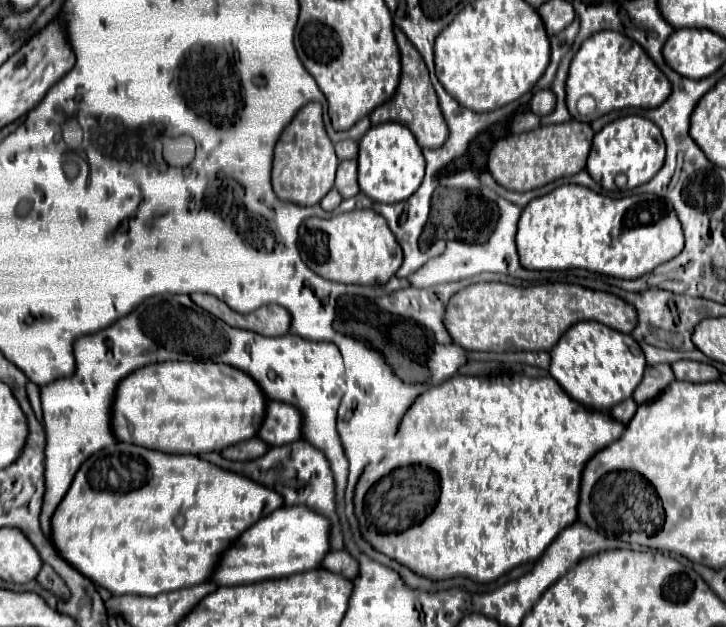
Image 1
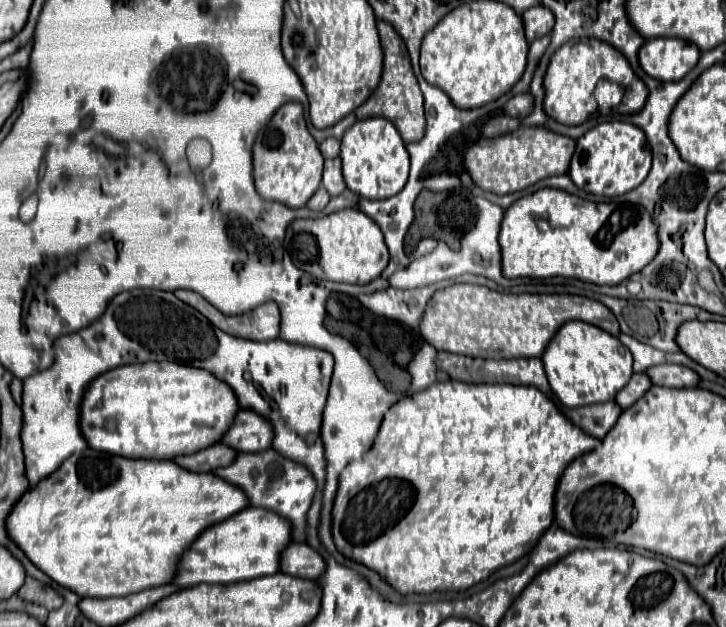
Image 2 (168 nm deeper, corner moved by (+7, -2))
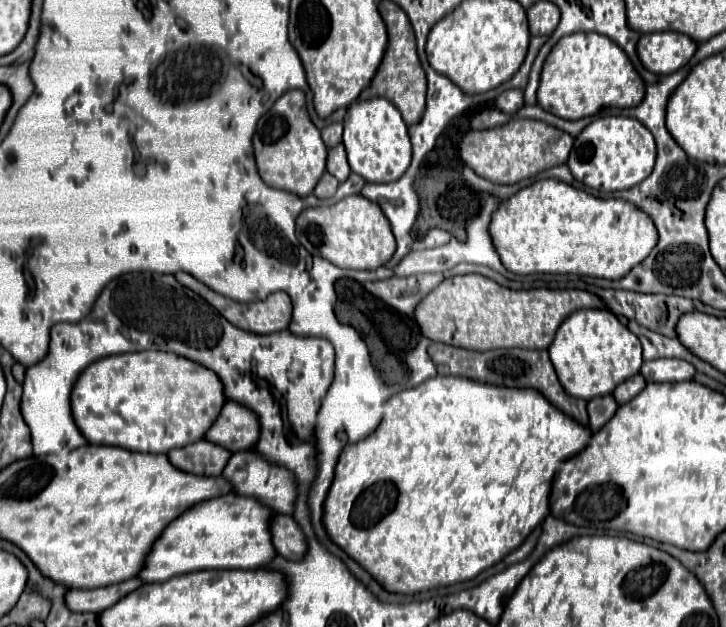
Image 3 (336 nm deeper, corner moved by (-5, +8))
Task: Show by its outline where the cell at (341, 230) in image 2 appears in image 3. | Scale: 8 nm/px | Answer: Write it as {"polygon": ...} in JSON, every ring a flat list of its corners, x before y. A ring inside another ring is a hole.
{"polygon":[[360,194,346,196,332,206,306,208,296,220,296,236,310,254,322,256,340,268,352,270,376,270,384,266,396,250,388,218,378,204]]}

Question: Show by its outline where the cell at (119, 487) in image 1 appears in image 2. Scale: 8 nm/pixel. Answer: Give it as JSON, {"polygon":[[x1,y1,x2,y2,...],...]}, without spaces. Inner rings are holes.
{"polygon":[[86,450,62,462,60,470,42,480,8,516,8,534,44,574,82,598,130,596,174,582,182,554,210,526,248,508,248,496,216,474,190,472,172,460,132,460]]}

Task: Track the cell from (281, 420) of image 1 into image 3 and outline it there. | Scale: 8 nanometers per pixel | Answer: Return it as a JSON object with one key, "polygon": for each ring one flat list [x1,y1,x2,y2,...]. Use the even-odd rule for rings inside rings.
{"polygon":[[228,400,216,418,216,424,208,428,204,438,234,454,238,450,250,450,258,440,258,430,256,414,238,402]]}

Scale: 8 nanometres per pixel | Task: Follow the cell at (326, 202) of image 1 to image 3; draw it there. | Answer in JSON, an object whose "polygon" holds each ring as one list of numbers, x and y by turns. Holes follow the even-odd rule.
{"polygon":[[324,174,322,178,320,178,320,182,316,184,316,188,314,188,314,194,318,196,318,198,332,198,334,196,334,192,336,192,336,188,338,188,338,180,332,176,332,174]]}

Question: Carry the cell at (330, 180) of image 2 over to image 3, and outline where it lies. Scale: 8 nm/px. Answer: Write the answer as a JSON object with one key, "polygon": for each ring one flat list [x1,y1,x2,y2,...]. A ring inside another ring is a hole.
{"polygon":[[338,144,328,150,328,160,326,160,326,172,336,176,340,182,344,182,350,174,350,166,346,160,346,150,344,144]]}

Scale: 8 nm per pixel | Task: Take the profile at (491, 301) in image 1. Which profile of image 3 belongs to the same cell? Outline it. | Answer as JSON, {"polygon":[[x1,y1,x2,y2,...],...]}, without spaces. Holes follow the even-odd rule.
{"polygon":[[466,274,446,278,436,286,416,306,414,320,426,338,476,352,496,348,546,350,566,316,574,310,596,306,604,308,604,302,584,290,510,290,486,276]]}

